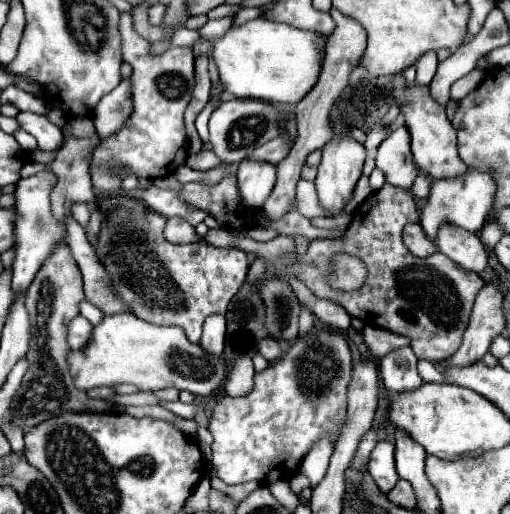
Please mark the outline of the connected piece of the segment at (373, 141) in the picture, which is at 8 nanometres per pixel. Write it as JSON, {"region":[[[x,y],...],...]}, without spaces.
{"region":[[[377,125],[369,135],[367,135],[367,141],[365,141],[365,147],[367,147],[367,151],[371,151],[371,149],[377,149],[379,147],[379,143],[387,137],[387,133],[389,133],[389,129],[387,129],[387,125]]]}

